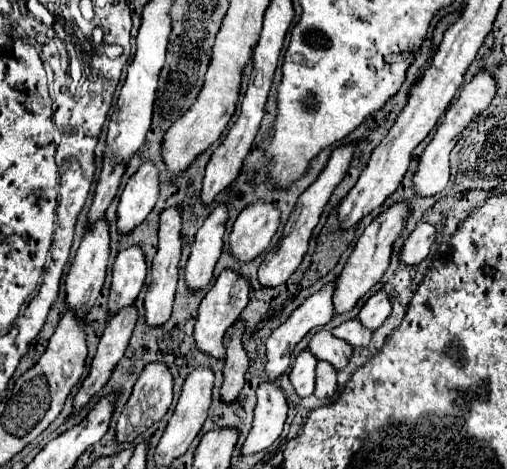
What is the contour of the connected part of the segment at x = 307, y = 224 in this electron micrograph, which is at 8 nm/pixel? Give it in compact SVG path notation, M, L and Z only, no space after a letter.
M346 145L346 147L334 149L332 155L330 155L330 161L328 161L328 165L326 165L326 169L324 169L324 171L320 173L320 177L300 195L300 199L296 201L294 211L290 213L288 223L284 225L284 231L282 231L284 235L282 235L282 241L280 241L278 249L272 249L272 251L264 257L262 265L258 267L258 281L260 281L262 287L278 287L280 283L284 283L284 281L298 269L302 257L304 257L306 251L308 251L308 241L310 241L310 237L312 237L314 227L318 225L320 213L322 213L324 205L328 203L328 199L330 199L334 187L342 181L342 177L344 177L344 173L346 173L348 165L350 165L350 161L352 161L354 149L356 149L356 145Z

